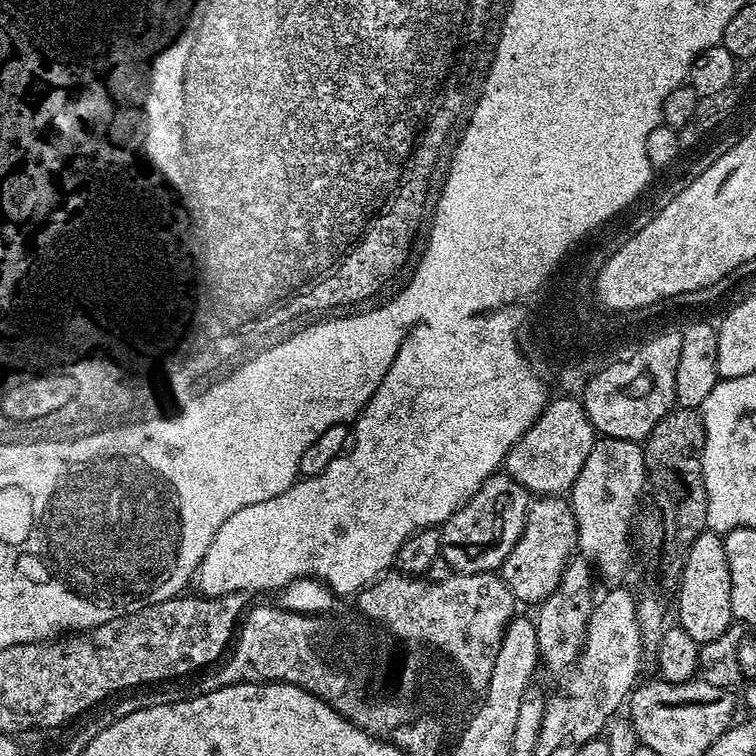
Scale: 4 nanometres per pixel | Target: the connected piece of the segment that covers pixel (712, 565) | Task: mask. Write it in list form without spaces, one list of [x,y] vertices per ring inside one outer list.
[[[705,530],[688,548],[684,569],[678,581],[680,597],[676,600],[676,612],[680,615],[679,627],[694,638],[696,644],[714,642],[718,634],[733,627],[730,610],[730,566],[726,566],[724,541],[717,533]]]

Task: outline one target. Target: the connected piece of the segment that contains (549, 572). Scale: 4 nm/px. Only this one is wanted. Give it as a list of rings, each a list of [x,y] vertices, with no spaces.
[[[548,494],[535,499],[530,505],[522,534],[504,560],[502,579],[517,601],[524,604],[539,605],[556,587],[563,572],[577,551],[576,519],[571,503],[562,496]]]

